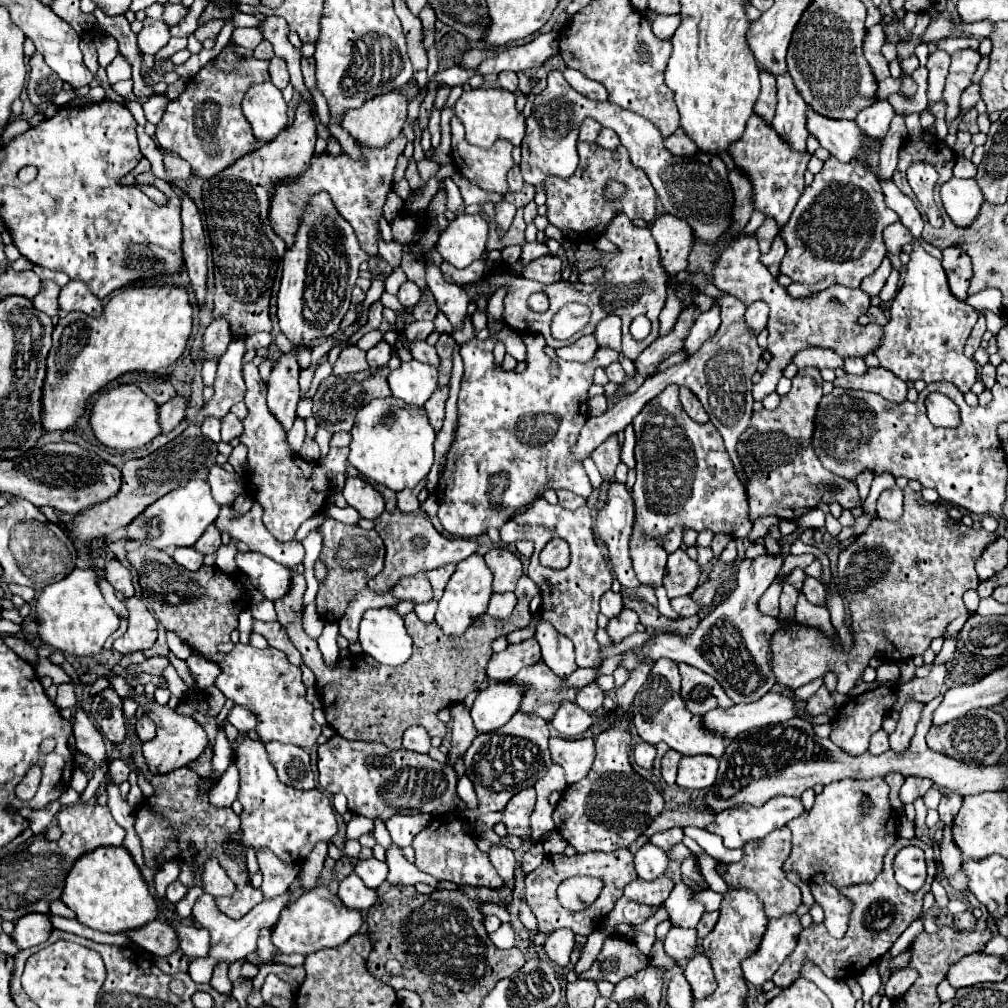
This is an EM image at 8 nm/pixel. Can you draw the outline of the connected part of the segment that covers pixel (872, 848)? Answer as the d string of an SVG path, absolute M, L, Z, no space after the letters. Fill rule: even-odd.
M883 778L871 780L843 780L825 786L821 794L815 796L815 804L809 812L791 820L787 826L793 832L793 850L791 856L783 864L783 872L797 872L803 884L825 886L831 884L837 890L873 882L877 874L883 870L883 858L889 846L897 840L897 818L889 804L889 786Z

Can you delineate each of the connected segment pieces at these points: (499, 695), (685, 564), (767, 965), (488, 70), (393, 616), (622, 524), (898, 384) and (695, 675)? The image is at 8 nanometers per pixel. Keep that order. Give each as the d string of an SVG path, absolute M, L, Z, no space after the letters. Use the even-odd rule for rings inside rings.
M489 684L473 702L471 718L479 734L501 728L519 708L523 686L515 684Z
M675 550L669 554L667 570L663 578L663 586L667 590L669 598L677 596L689 596L691 590L695 590L701 575L699 564L687 556L685 550Z
M797 914L769 920L765 938L759 946L759 954L743 962L743 976L747 978L747 982L751 982L753 986L763 986L767 980L771 980L783 960L793 952L801 930L803 928Z
M557 32L549 34L539 34L531 42L523 46L513 46L503 52L499 52L495 58L489 58L481 62L481 66L475 72L481 74L499 74L503 70L527 70L527 68L537 68L545 64L551 56L559 54L559 36Z
M393 608L367 610L359 628L359 642L365 654L387 666L403 664L413 650L403 618Z
M613 482L609 486L607 502L605 502L603 510L599 510L599 514L597 514L597 534L603 540L603 544L607 546L607 550L609 550L609 562L611 562L613 572L615 572L615 576L621 582L623 588L635 588L635 586L639 586L639 580L635 578L635 572L633 572L633 566L631 566L631 556L629 556L629 538L631 538L633 522L635 522L635 504L633 504L633 498L629 496L625 484Z
M881 366L869 368L863 376L845 374L843 378L835 378L833 384L841 388L859 388L867 392L877 392L891 402L903 402L907 398L907 384Z
M679 664L679 672L681 672L681 696L685 700L687 710L691 710L691 714L703 716L705 712L713 710L713 708L729 708L735 702L725 694L725 690L721 688L721 684L711 678L709 674L695 670L687 664Z

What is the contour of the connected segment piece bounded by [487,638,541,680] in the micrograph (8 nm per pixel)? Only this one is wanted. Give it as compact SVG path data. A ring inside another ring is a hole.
M529 638L521 644L507 646L503 652L493 654L487 666L487 676L491 680L507 680L515 676L523 666L529 666L541 658L539 644L535 638Z

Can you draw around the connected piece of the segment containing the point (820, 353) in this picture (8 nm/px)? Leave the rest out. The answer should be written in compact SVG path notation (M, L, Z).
M811 348L811 350L803 350L803 352L797 352L791 360L797 368L803 368L803 366L817 366L817 368L830 368L836 369L842 368L844 370L843 358L831 350L831 348Z

